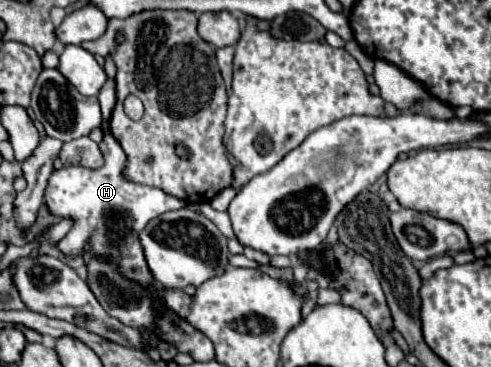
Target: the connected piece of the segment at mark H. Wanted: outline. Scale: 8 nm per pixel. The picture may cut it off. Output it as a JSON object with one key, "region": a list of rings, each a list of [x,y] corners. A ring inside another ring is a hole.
{"region":[[[106,132],[104,166],[96,170],[82,168],[82,166],[68,166],[62,170],[54,170],[44,198],[46,198],[48,208],[54,214],[74,220],[72,230],[58,242],[58,248],[66,256],[82,254],[84,242],[88,236],[88,242],[92,244],[92,252],[104,258],[110,258],[112,262],[118,262],[126,278],[142,282],[142,286],[158,288],[154,278],[150,278],[150,270],[146,266],[146,260],[144,260],[144,254],[138,242],[138,234],[144,230],[144,226],[152,218],[168,210],[178,210],[186,206],[186,202],[158,188],[150,188],[150,186],[124,180],[122,178],[124,164],[126,164],[126,154],[122,154],[122,148],[114,140],[114,136]],[[90,230],[94,230],[94,238],[90,238]]]}

